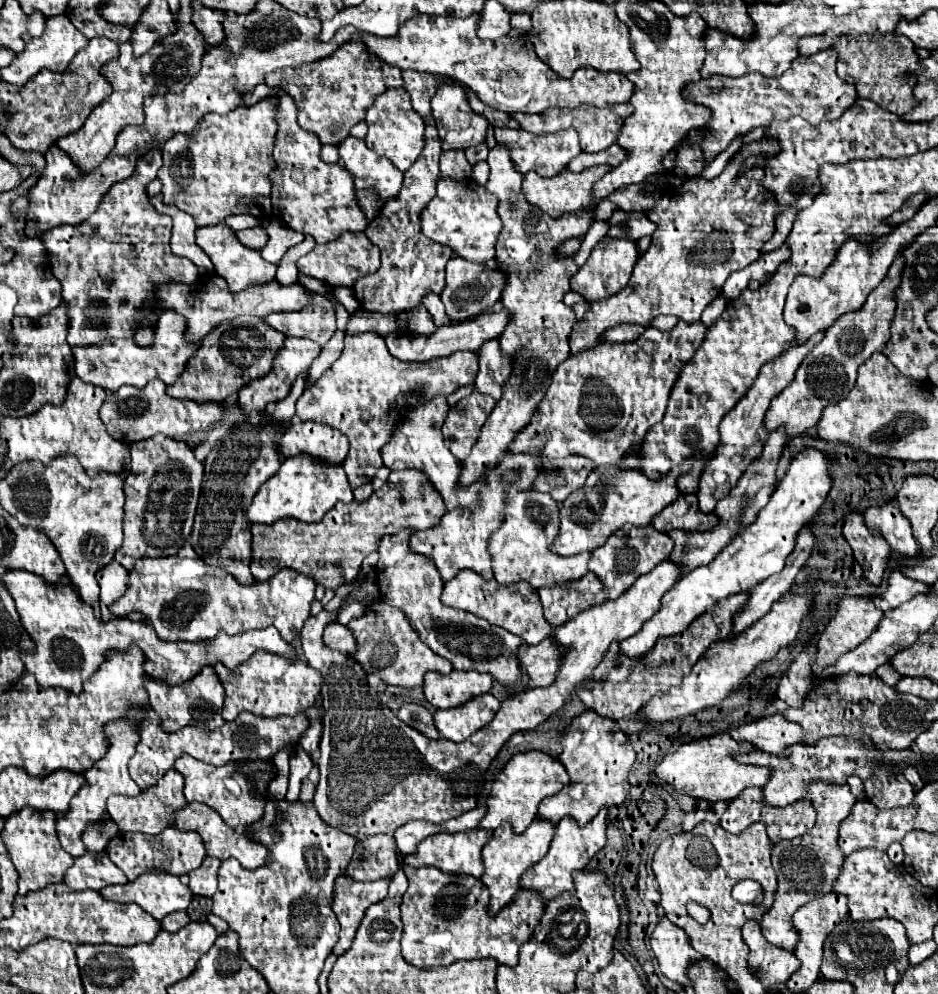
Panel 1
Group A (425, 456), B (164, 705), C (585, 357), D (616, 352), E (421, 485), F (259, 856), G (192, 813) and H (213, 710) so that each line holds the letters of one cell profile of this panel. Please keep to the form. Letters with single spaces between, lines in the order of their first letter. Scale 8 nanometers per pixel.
A
B H
C D
E
F G

